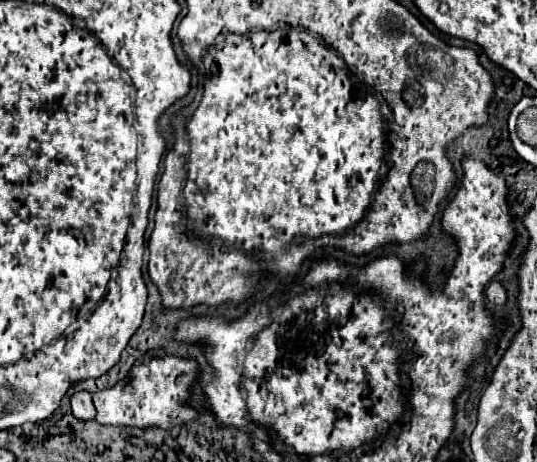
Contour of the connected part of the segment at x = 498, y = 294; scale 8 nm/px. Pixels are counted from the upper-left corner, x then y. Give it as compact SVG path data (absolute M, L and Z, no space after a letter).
M500 282L490 284L490 286L486 288L486 298L488 298L488 302L494 304L494 306L502 306L502 304L506 304L506 300L508 300L506 290L504 290L504 286L502 286Z

